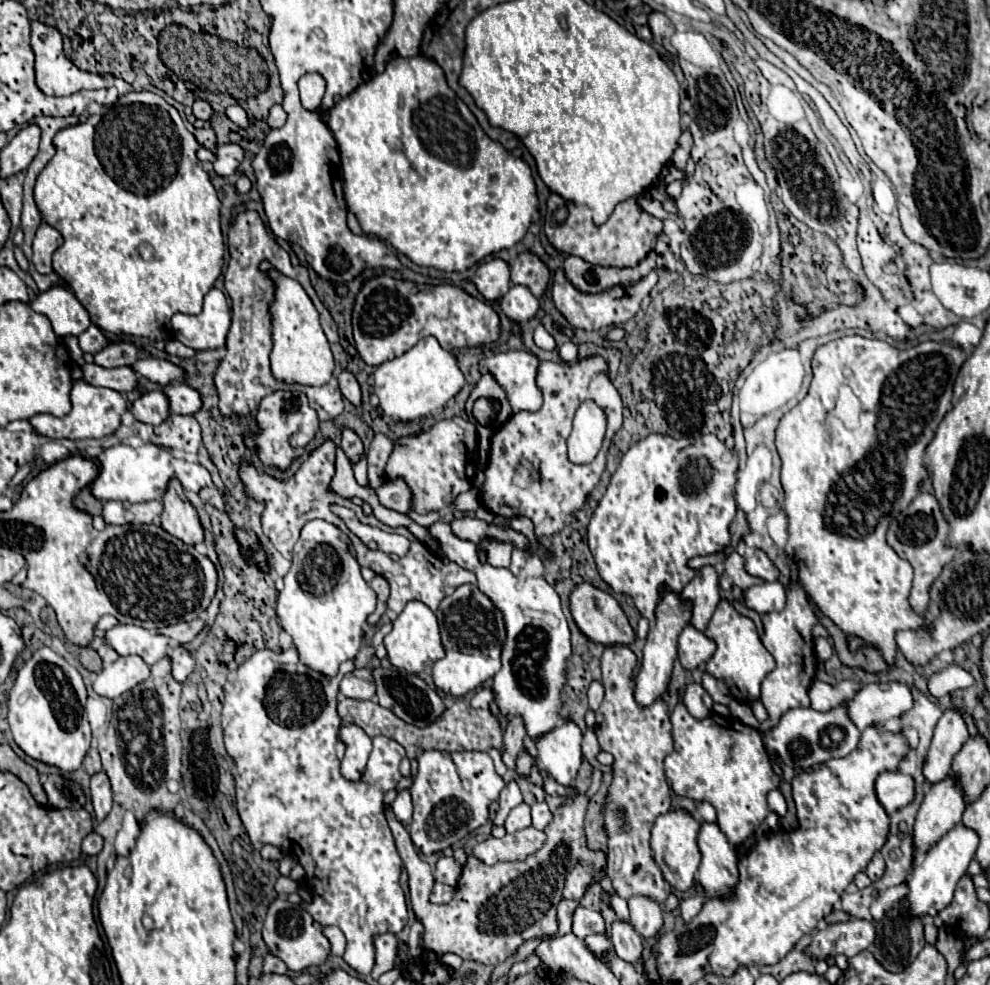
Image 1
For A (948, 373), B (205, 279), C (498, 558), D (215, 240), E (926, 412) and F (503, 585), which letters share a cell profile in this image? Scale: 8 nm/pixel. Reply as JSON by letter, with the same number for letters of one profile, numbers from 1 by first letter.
{"A":1,"B":2,"C":3,"D":2,"E":1,"F":4}

